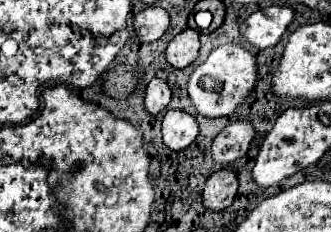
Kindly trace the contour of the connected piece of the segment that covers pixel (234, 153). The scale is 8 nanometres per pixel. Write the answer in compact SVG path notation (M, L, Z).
M233 121L233 123L229 123L213 139L213 145L211 145L213 161L229 165L229 163L241 159L247 153L253 135L255 135L255 129L251 127L249 121Z

